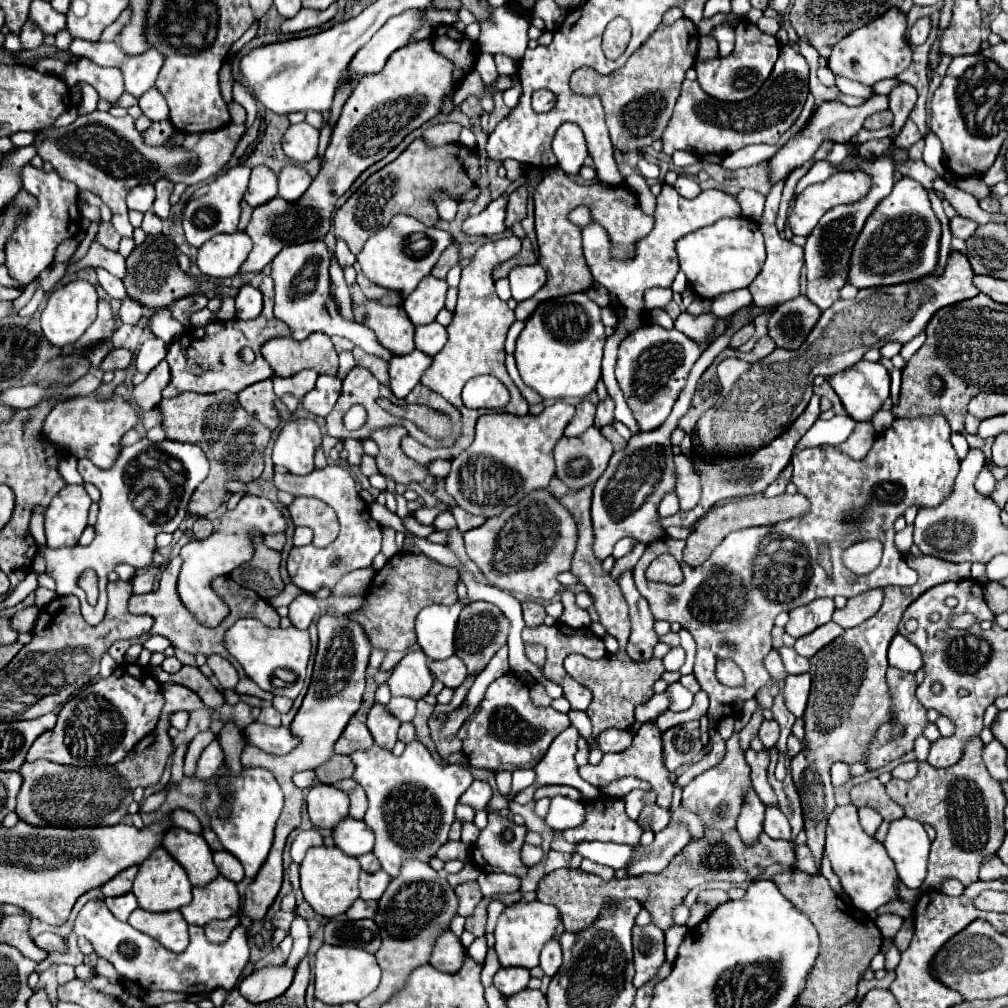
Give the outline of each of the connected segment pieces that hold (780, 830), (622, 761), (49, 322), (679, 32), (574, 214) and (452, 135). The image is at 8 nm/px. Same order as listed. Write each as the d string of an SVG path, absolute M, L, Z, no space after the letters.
M766 806L765 834L769 834L771 838L785 838L785 840L791 838L789 820L777 807Z
M645 722L639 728L639 732L637 732L637 736L633 740L633 746L629 750L625 750L621 754L603 754L603 758L601 758L599 764L585 764L585 766L581 766L579 774L589 784L593 784L595 788L607 786L613 780L619 780L623 776L635 776L639 780L647 780L657 794L656 804L662 808L669 808L672 802L674 785L668 777L670 775L669 771L663 766L661 752L663 752L661 730L655 726L655 722Z
M71 280L69 284L57 288L49 300L47 306L41 312L41 328L45 338L53 344L53 346L71 346L75 342L79 342L79 338L85 334L85 330L95 322L97 318L97 290L93 284L89 284L87 280Z
M681 18L671 26L661 24L627 64L613 74L601 76L585 66L571 74L573 92L601 98L613 148L621 152L643 152L643 148L661 138L673 114L685 72L695 64L697 40L697 26L689 22L689 18Z
M577 206L575 210L571 210L569 220L571 220L573 224L581 226L581 228L585 228L585 226L593 224L593 218L589 218L589 208L587 208L587 206Z
M447 122L447 124L435 124L431 128L427 128L423 132L423 138L431 144L431 146L443 146L443 144L451 144L451 142L459 142L459 130L461 126L455 122Z

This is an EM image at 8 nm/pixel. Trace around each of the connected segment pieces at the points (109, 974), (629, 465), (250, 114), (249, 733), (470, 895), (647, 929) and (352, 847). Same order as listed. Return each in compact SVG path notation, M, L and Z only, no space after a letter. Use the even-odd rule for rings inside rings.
M99 958L97 966L95 966L95 972L97 972L97 974L101 974L101 976L105 976L111 984L113 984L113 982L121 982L121 976L113 970L113 964L111 964L111 962L107 962L105 958Z
M753 304L737 310L731 316L729 330L725 330L725 334L719 334L695 362L695 366L689 374L687 386L679 394L665 424L651 432L633 434L631 440L627 442L627 446L621 452L615 452L611 456L607 470L601 474L601 478L593 486L593 506L591 506L591 518L593 518L593 528L595 528L593 550L599 560L605 560L607 556L611 556L615 542L625 536L631 536L645 544L651 544L653 540L659 540L665 536L665 530L661 530L661 526L657 526L657 516L659 516L657 506L665 494L675 490L675 464L673 464L673 450L671 450L671 432L677 428L677 422L687 414L687 410L693 402L697 380L701 378L701 374L711 366L715 356L729 346L729 336L733 336L741 328L741 324L749 324L753 318L755 318Z
M235 81L233 84L232 94L233 100L241 104L247 112L245 126L253 124L253 120L255 120L255 116L257 116L257 106L253 97L249 94L246 87L243 86L241 82Z
M251 722L245 728L245 740L247 744L253 744L271 754L287 754L297 746L297 740L291 736L289 728L271 728L259 722Z
M477 881L461 884L461 886L455 888L455 892L457 892L457 896L459 896L459 916L465 916L465 918L473 916L475 906L477 906L477 904L481 902L481 898L483 898Z
M633 926L633 954L635 954L635 978L633 986L641 988L655 978L657 970L665 962L665 938L663 932L649 926Z
M345 818L333 828L333 840L335 846L341 848L347 856L361 856L367 852L373 852L375 838L369 826L365 826L363 820Z

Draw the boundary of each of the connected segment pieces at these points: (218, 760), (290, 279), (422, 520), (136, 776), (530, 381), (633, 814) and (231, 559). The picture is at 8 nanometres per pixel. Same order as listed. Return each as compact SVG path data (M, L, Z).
M213 740L201 754L199 762L197 762L197 778L205 780L205 778L211 778L219 766L223 764L223 750L221 750L221 744L217 740Z
M323 240L303 242L299 246L287 246L281 250L271 262L271 278L275 282L275 318L285 322L293 338L307 338L313 330L323 330L325 334L345 336L361 346L365 352L383 358L385 362L393 356L381 344L377 344L377 336L359 324L349 324L345 318L337 314L335 302L329 296L329 250Z
M439 506L439 508L421 508L421 510L413 512L411 516L413 516L419 524L423 524L423 526L431 526L433 520L435 520L435 516L437 516L439 512L443 512L445 508L447 508L447 506Z
M163 684L165 706L155 730L143 738L125 760L113 766L93 766L93 768L77 768L77 766L61 766L49 760L25 762L19 772L23 776L23 786L17 794L17 816L31 826L113 826L119 824L127 814L129 804L133 802L133 790L137 786L155 786L165 770L165 762L173 752L173 742L169 738L169 716L175 710L197 710L203 708L201 698L185 686Z
M583 292L545 300L525 320L525 328L517 338L515 362L523 382L541 398L587 396L601 378L601 358L607 334L601 324L599 306L585 298Z
M631 790L627 796L623 796L623 802L625 802L625 810L627 810L627 816L629 818L637 818L641 808L655 802L655 792L653 794L645 794L643 790Z
M247 494L239 500L235 510L225 512L217 532L213 532L205 540L193 540L191 538L181 548L183 566L181 566L177 590L179 590L181 602L197 616L197 620L201 624L213 628L229 614L225 602L221 598L217 598L217 594L211 590L211 580L215 576L229 574L233 568L237 568L239 564L247 562L253 556L253 542L251 542L249 532L259 530L261 534L271 534L271 532L283 532L285 526L287 526L287 522L285 522L283 514L275 508L275 504L271 500Z

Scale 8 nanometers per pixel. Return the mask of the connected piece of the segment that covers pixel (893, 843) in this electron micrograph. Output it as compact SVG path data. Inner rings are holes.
M893 820L883 842L907 888L919 888L927 876L931 840L917 820Z

